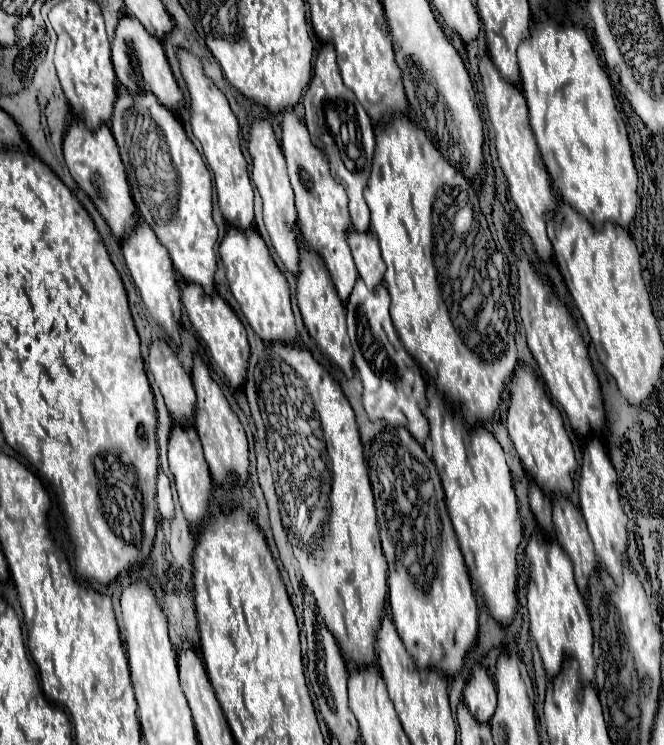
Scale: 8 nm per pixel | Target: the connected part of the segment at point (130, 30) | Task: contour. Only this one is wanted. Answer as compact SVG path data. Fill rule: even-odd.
M124 15L118 21L116 35L112 41L112 63L114 63L114 71L116 71L120 85L128 93L132 93L132 95L134 93L136 95L154 93L158 97L158 101L170 111L178 111L180 107L184 107L182 91L170 71L170 65L168 65L168 59L166 59L166 53L164 53L160 41L156 37L148 35L144 25L130 15Z

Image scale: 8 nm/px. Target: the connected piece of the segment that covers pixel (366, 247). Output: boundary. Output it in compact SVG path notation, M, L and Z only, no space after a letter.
M352 229L348 233L348 245L352 249L352 257L360 279L370 291L374 291L382 283L386 271L376 237L372 233L358 233Z

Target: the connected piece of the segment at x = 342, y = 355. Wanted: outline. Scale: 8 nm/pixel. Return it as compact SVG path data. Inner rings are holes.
M300 245L300 273L298 273L298 309L302 315L302 321L310 333L310 337L316 341L318 349L332 361L336 363L346 377L354 375L354 365L352 365L352 345L346 333L346 311L336 295L334 283L328 275L328 269L324 267L322 259L308 247Z

